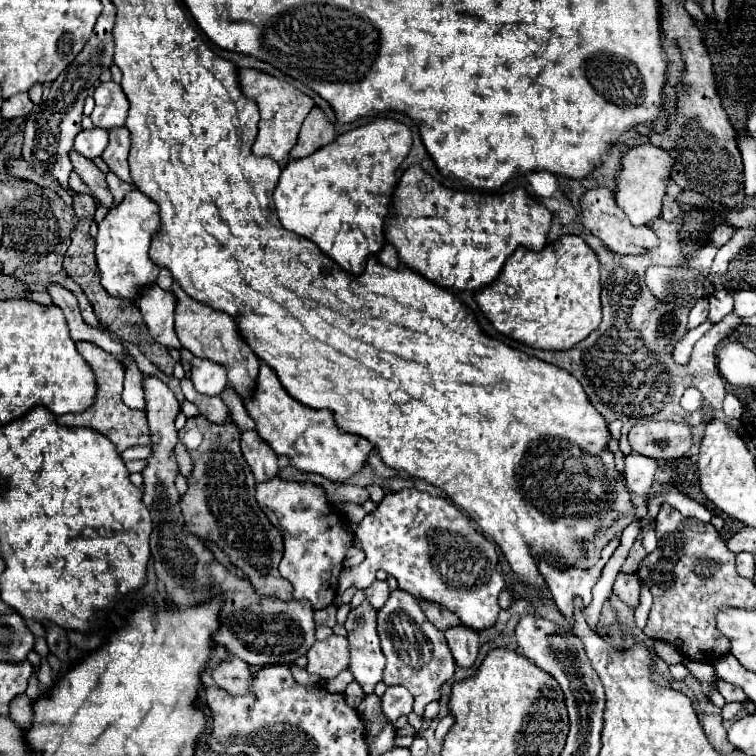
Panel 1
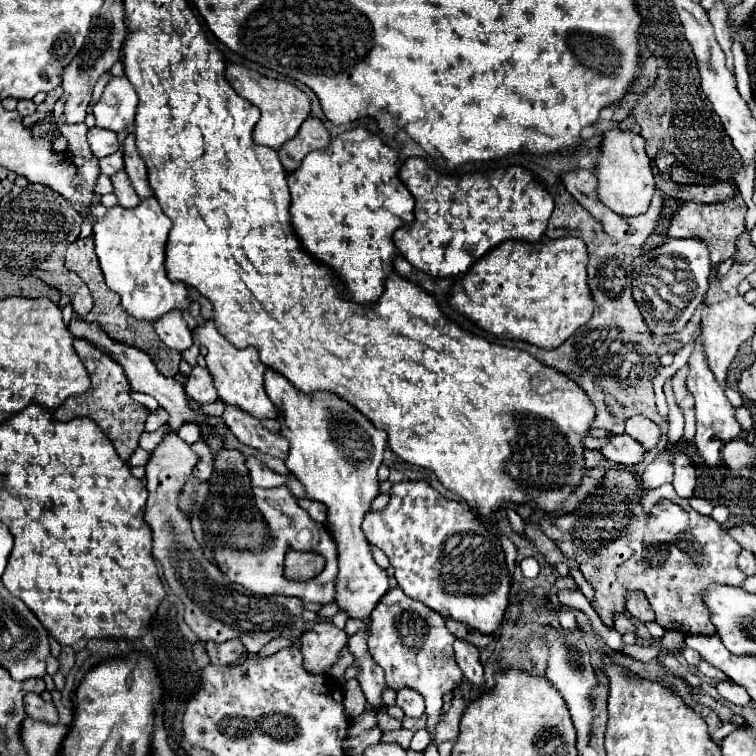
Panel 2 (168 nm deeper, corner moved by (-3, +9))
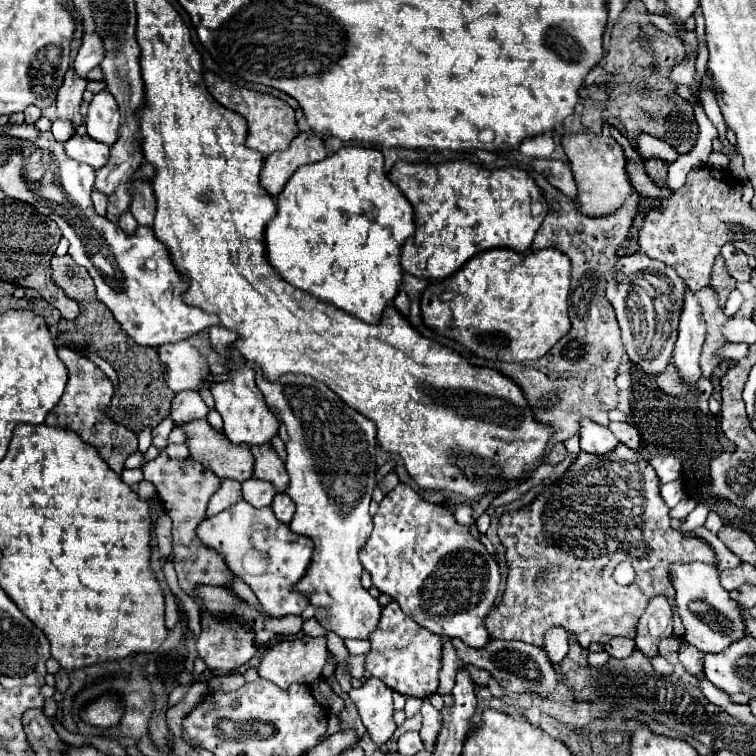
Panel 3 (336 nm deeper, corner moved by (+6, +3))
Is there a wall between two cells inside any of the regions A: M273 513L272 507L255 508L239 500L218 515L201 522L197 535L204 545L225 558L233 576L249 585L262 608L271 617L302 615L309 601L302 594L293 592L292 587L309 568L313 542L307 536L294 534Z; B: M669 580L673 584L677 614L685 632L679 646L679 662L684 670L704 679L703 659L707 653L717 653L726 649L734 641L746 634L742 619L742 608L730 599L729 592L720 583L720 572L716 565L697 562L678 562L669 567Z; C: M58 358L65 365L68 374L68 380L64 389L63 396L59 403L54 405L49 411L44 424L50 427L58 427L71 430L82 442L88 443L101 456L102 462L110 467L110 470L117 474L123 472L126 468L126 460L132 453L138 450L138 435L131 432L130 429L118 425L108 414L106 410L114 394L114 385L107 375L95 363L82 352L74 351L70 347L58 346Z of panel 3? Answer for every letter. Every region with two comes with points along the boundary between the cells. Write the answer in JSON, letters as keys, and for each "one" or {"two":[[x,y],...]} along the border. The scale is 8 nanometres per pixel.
{"A":"one","B":{"two":[[683,641],[696,646],[705,654]]},"C":"one"}

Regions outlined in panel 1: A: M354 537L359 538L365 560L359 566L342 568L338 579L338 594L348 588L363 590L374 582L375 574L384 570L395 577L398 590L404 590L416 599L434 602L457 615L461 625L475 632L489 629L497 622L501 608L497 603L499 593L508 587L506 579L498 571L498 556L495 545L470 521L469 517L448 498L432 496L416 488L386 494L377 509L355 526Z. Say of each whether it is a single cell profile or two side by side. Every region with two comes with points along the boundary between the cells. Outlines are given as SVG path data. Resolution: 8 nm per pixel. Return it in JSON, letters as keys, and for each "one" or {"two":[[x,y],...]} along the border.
{"A":"one"}

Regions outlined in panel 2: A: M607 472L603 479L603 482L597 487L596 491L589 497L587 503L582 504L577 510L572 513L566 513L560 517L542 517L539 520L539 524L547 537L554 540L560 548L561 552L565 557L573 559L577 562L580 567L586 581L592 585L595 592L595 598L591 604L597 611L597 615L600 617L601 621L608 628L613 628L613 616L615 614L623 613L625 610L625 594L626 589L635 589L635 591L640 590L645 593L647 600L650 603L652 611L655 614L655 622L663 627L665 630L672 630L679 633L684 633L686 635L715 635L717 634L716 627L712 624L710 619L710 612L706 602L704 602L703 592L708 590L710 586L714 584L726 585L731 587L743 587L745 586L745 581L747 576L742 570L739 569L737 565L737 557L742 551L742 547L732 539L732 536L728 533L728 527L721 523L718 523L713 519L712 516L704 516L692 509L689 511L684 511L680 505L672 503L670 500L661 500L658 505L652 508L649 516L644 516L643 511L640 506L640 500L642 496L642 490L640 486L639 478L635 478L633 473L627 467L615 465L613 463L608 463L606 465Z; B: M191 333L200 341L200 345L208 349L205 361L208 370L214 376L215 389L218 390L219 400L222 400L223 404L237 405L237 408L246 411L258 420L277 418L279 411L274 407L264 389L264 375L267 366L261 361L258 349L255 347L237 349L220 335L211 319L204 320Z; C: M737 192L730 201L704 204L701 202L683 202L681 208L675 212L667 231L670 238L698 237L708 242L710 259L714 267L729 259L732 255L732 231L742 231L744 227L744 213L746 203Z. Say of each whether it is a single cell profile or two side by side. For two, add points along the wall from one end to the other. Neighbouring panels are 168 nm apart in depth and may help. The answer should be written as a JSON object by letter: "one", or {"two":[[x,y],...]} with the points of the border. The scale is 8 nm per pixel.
{"A":"one","B":"one","C":"one"}

